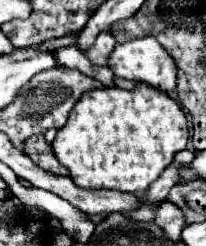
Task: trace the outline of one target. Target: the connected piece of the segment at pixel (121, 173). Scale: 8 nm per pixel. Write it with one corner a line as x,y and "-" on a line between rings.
139,82
133,90
107,86
91,90
73,106
67,124
57,132
53,152
81,188
115,188
145,192
189,142
183,108
165,92

